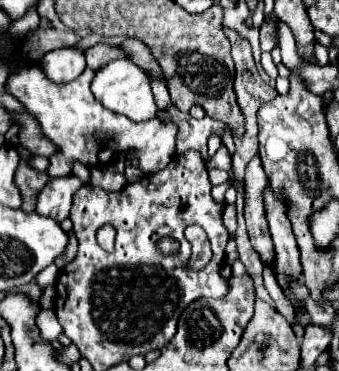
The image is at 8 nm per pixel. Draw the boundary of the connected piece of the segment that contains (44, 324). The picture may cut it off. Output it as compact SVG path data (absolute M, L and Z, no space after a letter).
M43 309L43 311L39 311L39 315L37 315L37 325L39 325L41 337L43 337L45 341L52 342L55 337L61 335L61 327L59 327L59 321L55 319L55 311L53 311L53 309Z

